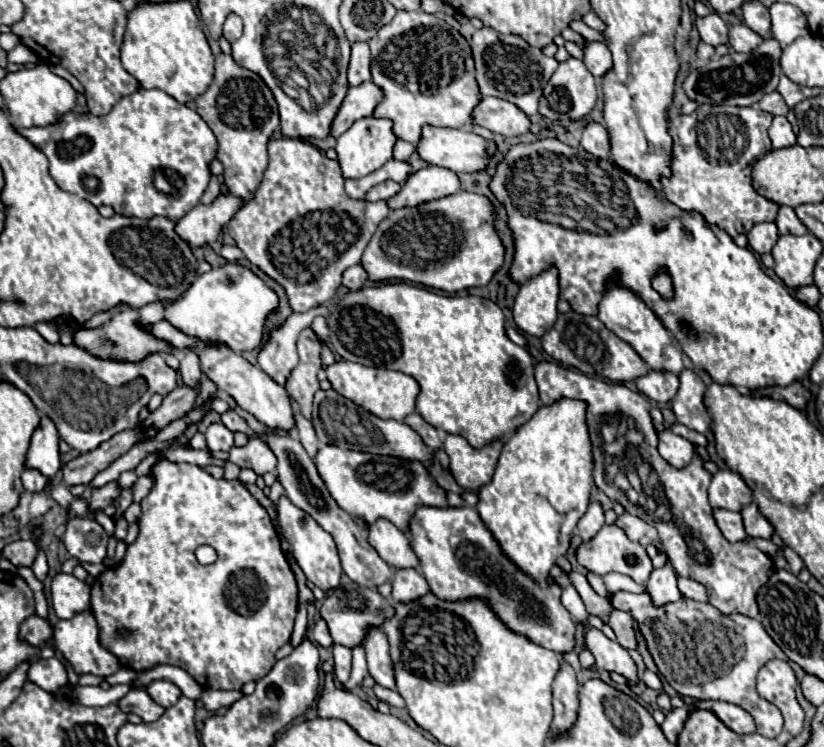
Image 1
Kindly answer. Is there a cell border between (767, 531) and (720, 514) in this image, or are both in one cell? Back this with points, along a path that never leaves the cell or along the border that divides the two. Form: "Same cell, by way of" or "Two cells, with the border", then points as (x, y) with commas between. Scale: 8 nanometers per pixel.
Two cells, with the border (740, 512), (740, 514), (743, 516), (744, 526), (746, 532), (749, 534), (749, 539)

